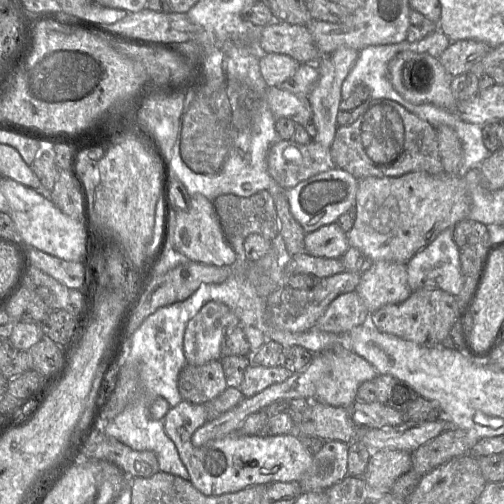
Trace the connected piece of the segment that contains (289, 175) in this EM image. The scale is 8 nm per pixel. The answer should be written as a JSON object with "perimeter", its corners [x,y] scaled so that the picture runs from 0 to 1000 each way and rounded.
{"perimeter":[[[579,276],[550,278],[530,306],[532,343],[567,377],[663,331],[655,292],[623,278],[609,286]]]}

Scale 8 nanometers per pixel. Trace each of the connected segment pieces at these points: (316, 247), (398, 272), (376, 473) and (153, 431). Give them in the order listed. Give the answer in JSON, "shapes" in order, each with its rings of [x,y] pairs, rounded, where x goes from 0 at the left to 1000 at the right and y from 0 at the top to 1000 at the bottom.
{"shapes":[[[[669,440],[607,462],[603,470],[603,500],[621,508],[669,514],[694,490],[688,460]]],[[[772,518],[734,520],[716,542],[716,552],[704,575],[718,591],[732,623],[772,603],[804,597],[817,581],[810,556],[806,522]]],[[[788,891],[740,895],[726,935],[714,946],[740,968],[772,974],[796,942],[815,933],[815,901]]],[[[298,790],[286,792],[286,813],[284,810],[270,810],[266,802],[256,802],[222,837],[210,841],[204,853],[206,861],[264,893],[306,897],[312,905],[319,937],[355,944],[377,954],[377,942],[355,905],[347,881],[327,857],[323,833],[308,833],[300,827],[296,796]]]]}

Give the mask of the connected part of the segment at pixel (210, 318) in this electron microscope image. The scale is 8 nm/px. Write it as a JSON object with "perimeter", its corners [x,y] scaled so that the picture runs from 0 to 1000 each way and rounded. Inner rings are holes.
{"perimeter":[[[417,597],[375,635],[365,663],[365,700],[379,724],[437,714],[448,667],[478,645],[466,621],[446,603]]]}

